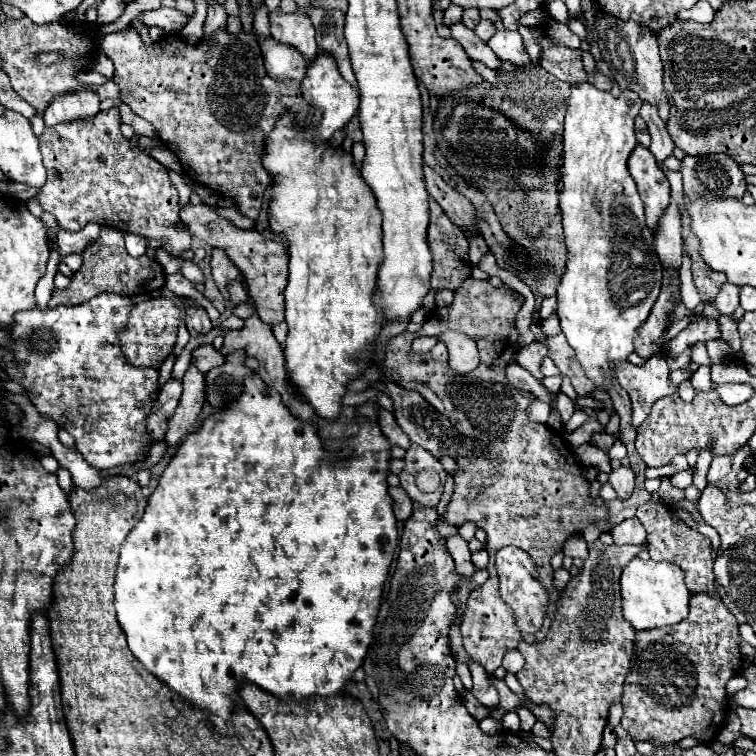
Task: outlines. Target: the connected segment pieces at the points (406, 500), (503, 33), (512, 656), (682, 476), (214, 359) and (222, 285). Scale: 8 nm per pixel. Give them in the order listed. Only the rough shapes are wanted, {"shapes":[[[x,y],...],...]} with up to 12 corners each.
{"shapes":[[[389,488],[399,522],[413,512],[413,502],[403,488]],[[499,30],[489,42],[499,60],[531,66],[519,32]],[[518,650],[506,653],[502,666],[516,674],[523,668],[524,659]],[[691,470],[671,476],[671,484],[687,488],[693,484]],[[213,346],[193,352],[193,364],[206,374],[223,366],[225,358]],[[221,248],[211,250],[211,270],[225,300],[227,284],[239,276],[235,264]]]}

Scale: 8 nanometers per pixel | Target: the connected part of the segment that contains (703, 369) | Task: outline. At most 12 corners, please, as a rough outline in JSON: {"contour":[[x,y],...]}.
{"contour":[[699,366],[691,376],[695,392],[709,392],[713,388],[709,368]]}

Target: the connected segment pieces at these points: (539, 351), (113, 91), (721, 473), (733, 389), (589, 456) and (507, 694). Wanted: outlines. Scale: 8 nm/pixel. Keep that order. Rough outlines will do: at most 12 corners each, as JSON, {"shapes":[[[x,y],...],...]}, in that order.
{"shapes":[[[543,344],[521,348],[517,364],[543,380],[541,362],[547,356]],[[109,80],[103,86],[93,86],[101,100],[119,98],[117,84]],[[715,456],[707,482],[719,482],[731,472],[733,456]],[[717,384],[715,392],[727,406],[753,396],[749,384]],[[585,443],[576,449],[577,462],[609,474],[607,452]],[[493,680],[499,692],[499,706],[515,712],[521,700],[503,680]]]}

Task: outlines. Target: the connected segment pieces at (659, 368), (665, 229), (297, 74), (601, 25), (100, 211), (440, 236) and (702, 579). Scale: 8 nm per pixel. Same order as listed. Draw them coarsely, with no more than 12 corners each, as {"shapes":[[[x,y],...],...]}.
{"shapes":[[[665,358],[643,366],[611,362],[617,382],[633,402],[633,426],[641,426],[651,404],[679,396],[669,382]],[[673,200],[653,245],[663,266],[681,266],[681,214]],[[261,40],[267,74],[303,80],[307,60],[297,48]],[[599,14],[599,50],[621,90],[669,119],[653,32]],[[117,108],[45,128],[37,194],[61,228],[97,222],[191,248],[167,168]],[[431,200],[433,290],[471,276],[469,242]],[[645,502],[651,560],[681,566],[693,594],[713,592],[711,540]]]}

